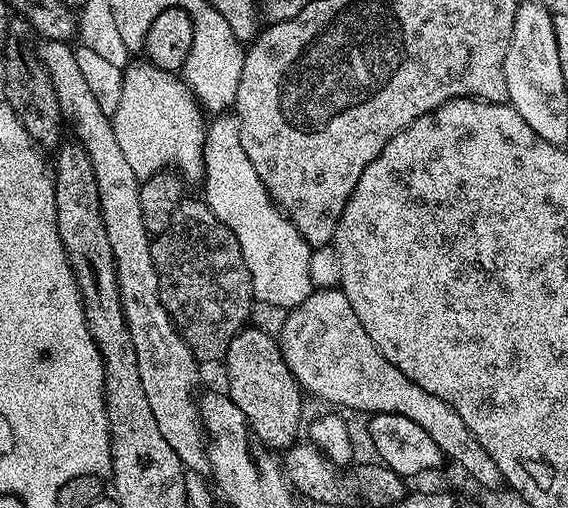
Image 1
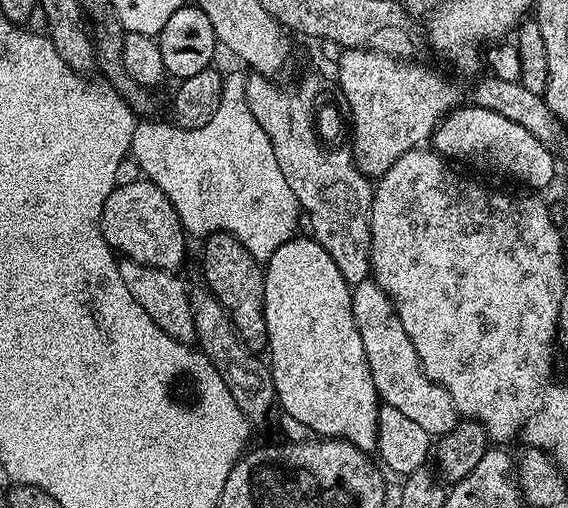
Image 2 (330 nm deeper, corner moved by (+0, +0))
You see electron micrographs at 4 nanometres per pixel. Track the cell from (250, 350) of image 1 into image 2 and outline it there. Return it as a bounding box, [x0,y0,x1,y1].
[203,232,268,353]

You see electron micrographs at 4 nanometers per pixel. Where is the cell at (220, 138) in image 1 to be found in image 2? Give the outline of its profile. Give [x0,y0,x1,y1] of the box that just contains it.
[130,72,302,262]

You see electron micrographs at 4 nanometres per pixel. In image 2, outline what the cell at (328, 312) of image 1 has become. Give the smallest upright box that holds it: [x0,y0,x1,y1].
[351,279,458,438]

